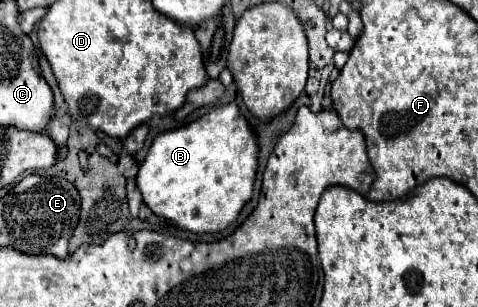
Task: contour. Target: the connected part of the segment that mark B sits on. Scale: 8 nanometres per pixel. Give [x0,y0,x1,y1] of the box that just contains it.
[136,103,258,233]

